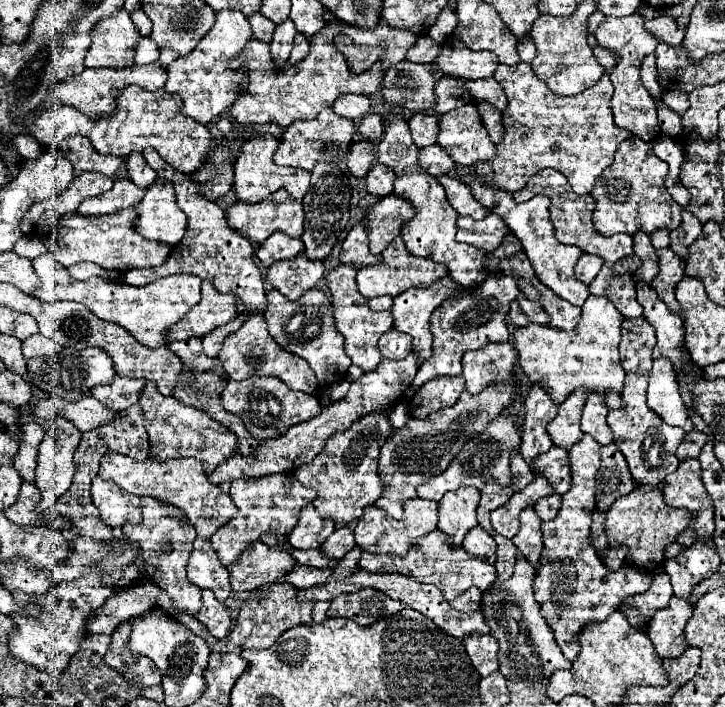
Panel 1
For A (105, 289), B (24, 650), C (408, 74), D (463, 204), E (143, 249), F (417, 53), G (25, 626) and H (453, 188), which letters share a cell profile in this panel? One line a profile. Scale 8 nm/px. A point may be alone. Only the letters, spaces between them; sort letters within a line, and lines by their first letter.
A
B G
C
D H
E
F

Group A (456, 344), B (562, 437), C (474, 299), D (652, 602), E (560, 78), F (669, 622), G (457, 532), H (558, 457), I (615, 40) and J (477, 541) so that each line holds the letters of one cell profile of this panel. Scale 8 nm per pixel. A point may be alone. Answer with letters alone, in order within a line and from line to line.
A C
B
D
E
F
G
H
I
J

